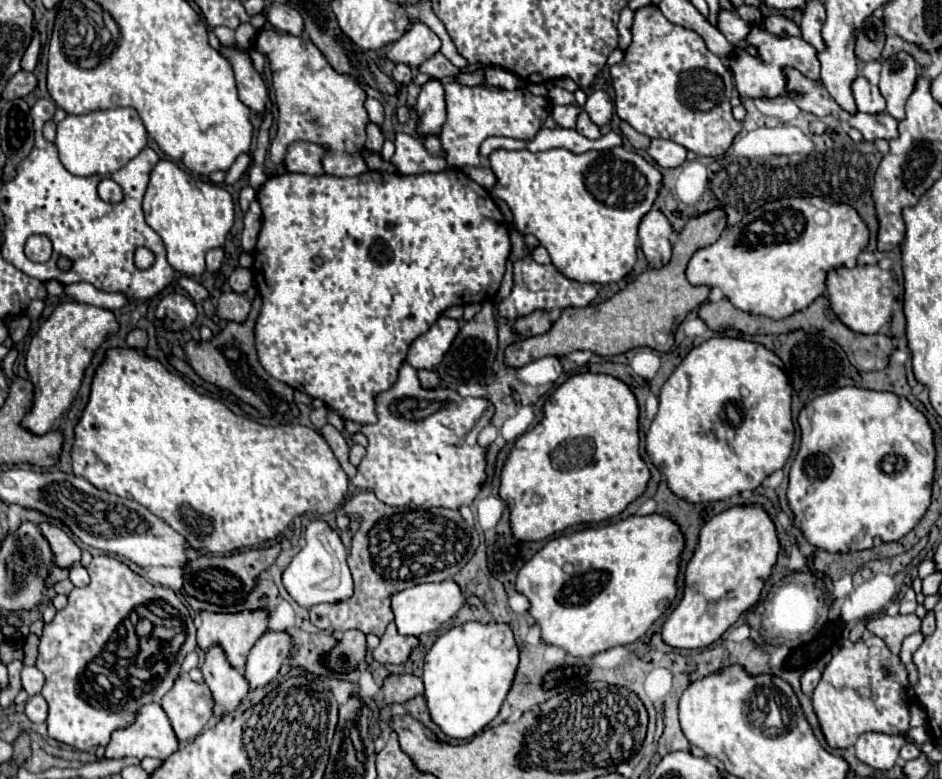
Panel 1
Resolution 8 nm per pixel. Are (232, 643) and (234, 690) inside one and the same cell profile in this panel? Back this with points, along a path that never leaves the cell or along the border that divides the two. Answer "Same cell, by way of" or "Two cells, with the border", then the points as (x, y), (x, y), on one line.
Two cells, with the border (205, 652), (212, 644), (218, 643), (226, 651), (226, 656), (228, 657), (230, 664), (238, 668), (238, 670), (242, 670)

